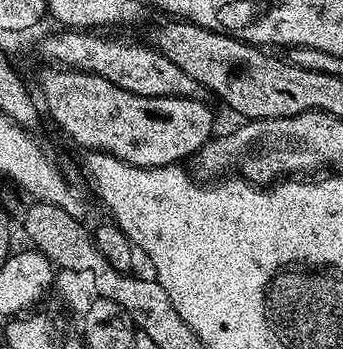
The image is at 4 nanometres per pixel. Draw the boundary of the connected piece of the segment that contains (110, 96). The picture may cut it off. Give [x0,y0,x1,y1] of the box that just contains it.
[43,67,216,169]

